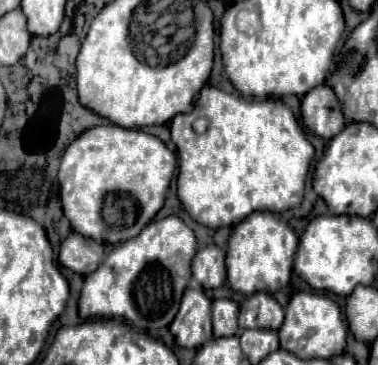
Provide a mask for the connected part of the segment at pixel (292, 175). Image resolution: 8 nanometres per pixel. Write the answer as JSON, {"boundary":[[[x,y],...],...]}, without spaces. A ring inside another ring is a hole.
{"boundary":[[[205,85],[191,113],[175,115],[171,121],[171,141],[179,153],[179,177],[177,197],[183,209],[201,225],[219,229],[241,223],[253,211],[281,213],[297,207],[303,201],[305,177],[315,155],[315,147],[307,141],[297,117],[281,99],[243,99],[239,95],[225,93],[217,87]],[[199,117],[209,119],[205,133],[195,133],[191,123]]]}

